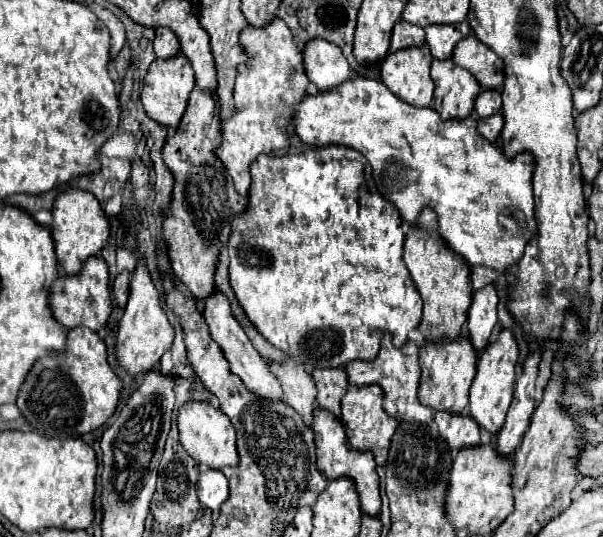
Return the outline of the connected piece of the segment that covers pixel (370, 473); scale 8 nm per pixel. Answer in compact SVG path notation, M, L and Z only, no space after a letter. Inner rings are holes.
M324 409L316 411L316 425L312 429L316 433L316 455L318 455L320 471L328 477L328 481L332 481L334 477L344 477L344 475L352 477L360 493L362 511L370 517L378 517L382 499L380 499L380 481L378 481L376 461L374 461L372 451L354 451L352 447L348 447L348 435L344 431L342 421L338 417L332 417L332 413Z

